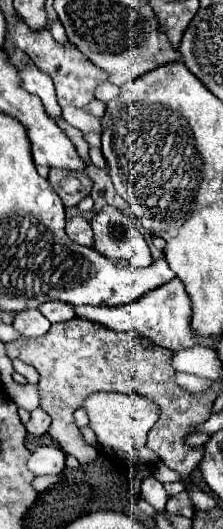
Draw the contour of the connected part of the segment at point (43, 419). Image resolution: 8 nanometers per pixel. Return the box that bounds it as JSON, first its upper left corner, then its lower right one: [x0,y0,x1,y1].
[26,408,50,436]

